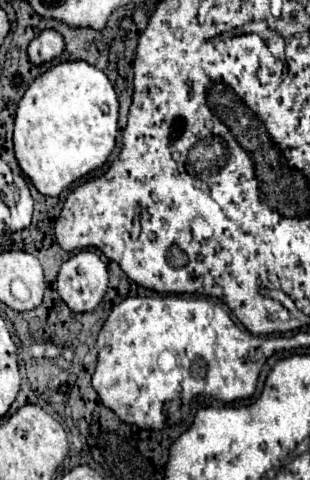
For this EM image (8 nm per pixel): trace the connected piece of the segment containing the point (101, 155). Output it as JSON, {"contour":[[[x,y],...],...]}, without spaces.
{"contour":[[[84,60],[60,62],[28,86],[16,108],[16,160],[40,194],[58,196],[72,182],[106,164],[114,150],[116,122],[118,98],[108,76]]]}

